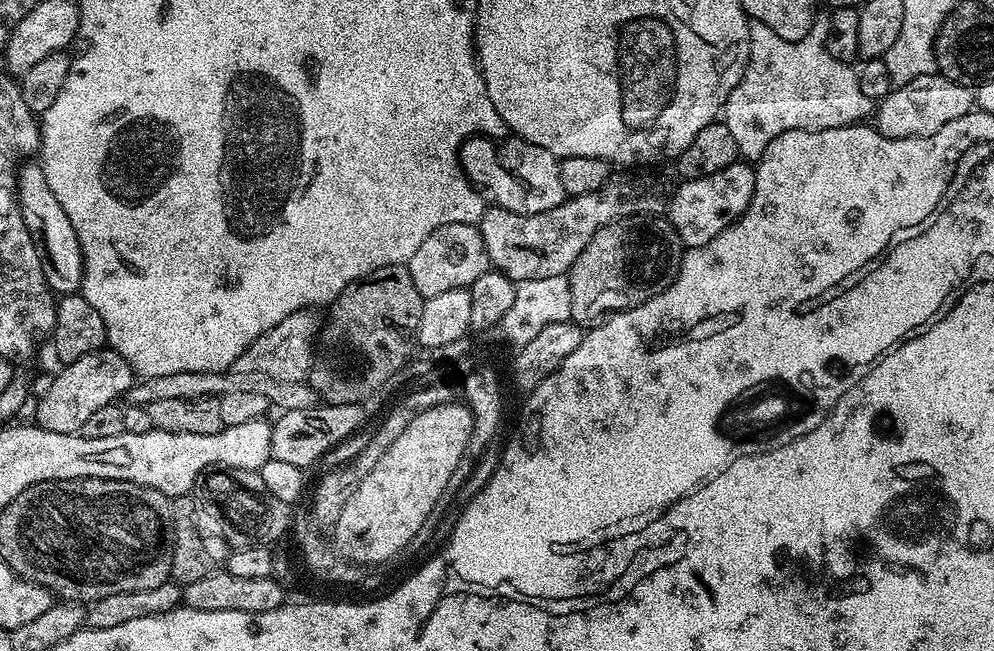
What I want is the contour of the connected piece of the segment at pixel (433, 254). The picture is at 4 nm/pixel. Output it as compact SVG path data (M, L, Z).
M451 224L438 226L418 250L408 259L407 265L410 278L414 278L414 286L418 286L421 296L427 298L434 294L442 294L445 290L469 289L482 274L490 271L490 261L482 234L476 224Z

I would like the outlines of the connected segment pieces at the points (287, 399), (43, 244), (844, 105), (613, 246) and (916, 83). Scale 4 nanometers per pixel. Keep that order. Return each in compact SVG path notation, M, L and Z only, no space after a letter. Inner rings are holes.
M203 372L202 374L166 374L163 378L141 379L133 383L126 393L128 404L143 404L159 402L165 398L202 398L203 396L222 397L234 390L251 390L254 394L263 394L269 405L280 412L290 410L306 410L315 408L318 397L311 386L305 381L278 382L274 378L266 378L264 374L242 374L241 372Z
M24 162L17 167L16 201L22 214L22 222L26 222L30 238L34 238L34 246L40 255L49 288L56 294L79 293L84 277L84 256L80 253L78 234L74 234L74 226L70 226L68 212L62 210L58 197L46 183L46 174L42 174L42 166L38 162Z
M757 20L750 23L750 58L740 84L726 98L722 122L734 134L740 156L755 162L778 138L790 130L830 130L867 121L874 112L874 102L862 94L852 64L830 58L824 45L827 23L813 23L801 40L783 40Z
M663 215L623 216L620 220L609 220L606 226L596 231L590 242L586 242L586 250L578 254L578 258L566 273L570 282L572 323L592 326L613 312L636 308L639 304L646 303L651 296L665 292L678 274L685 251L685 246L678 238L674 226Z
M939 74L918 77L905 85L893 87L892 91L879 101L874 112L874 127L886 138L895 140L929 136L942 130L946 122L962 118L966 113L973 111L973 108L974 92L969 85L948 80Z

